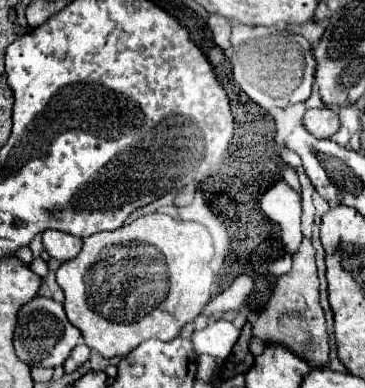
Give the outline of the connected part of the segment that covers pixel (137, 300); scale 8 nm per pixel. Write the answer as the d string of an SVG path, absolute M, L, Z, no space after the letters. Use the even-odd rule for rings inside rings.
M161 213L139 217L115 231L85 237L79 255L71 261L65 261L57 269L57 283L65 293L65 313L81 331L85 345L105 359L123 357L147 339L171 341L189 321L193 321L203 311L211 299L211 257L213 239L201 223L185 223Z

